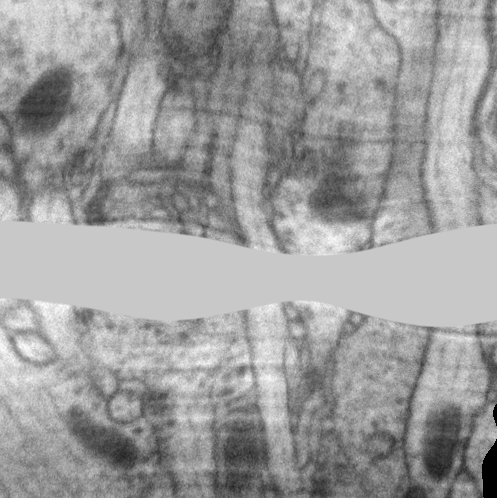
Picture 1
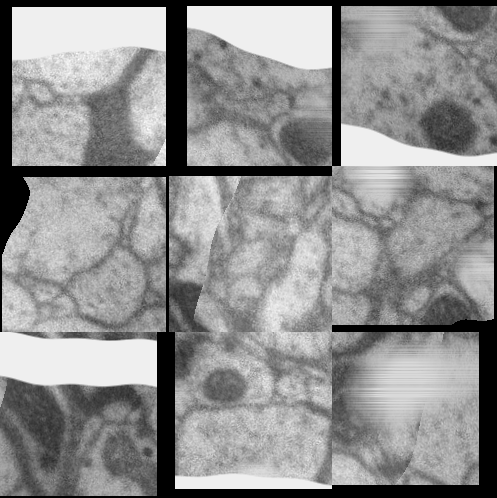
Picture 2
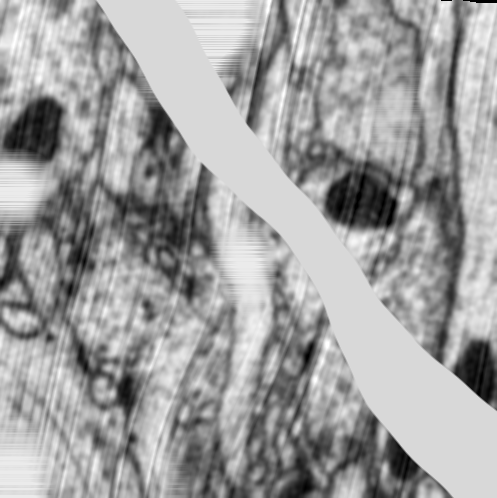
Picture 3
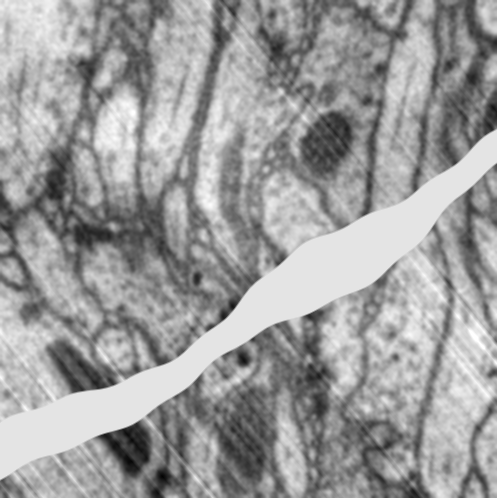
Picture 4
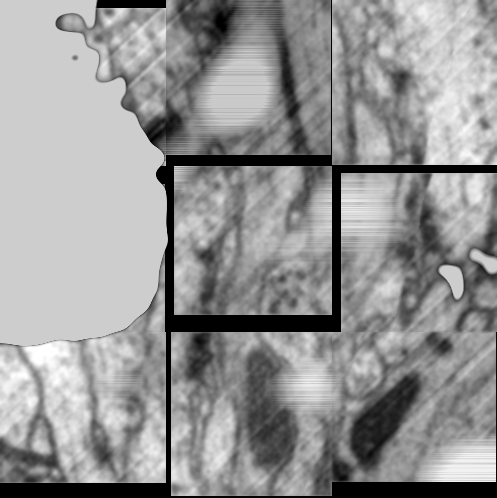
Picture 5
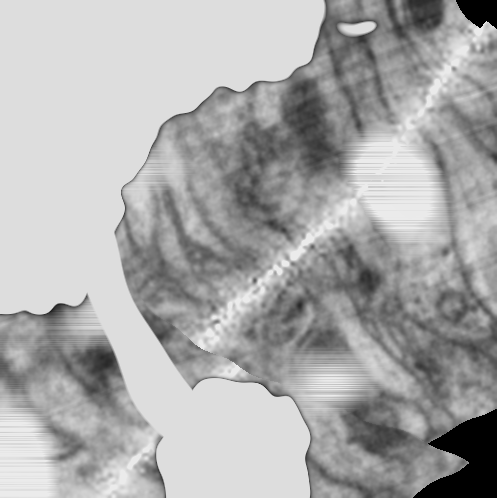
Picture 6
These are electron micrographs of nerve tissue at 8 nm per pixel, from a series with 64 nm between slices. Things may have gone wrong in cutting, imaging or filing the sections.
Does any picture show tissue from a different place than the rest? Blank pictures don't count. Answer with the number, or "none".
2

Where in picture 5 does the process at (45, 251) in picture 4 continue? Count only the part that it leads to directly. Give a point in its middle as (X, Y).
(398, 338)

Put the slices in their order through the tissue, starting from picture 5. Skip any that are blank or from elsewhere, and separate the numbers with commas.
5, 4, 6, 1, 3

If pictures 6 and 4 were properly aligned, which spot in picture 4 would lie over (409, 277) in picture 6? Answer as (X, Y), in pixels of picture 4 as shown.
(363, 389)

